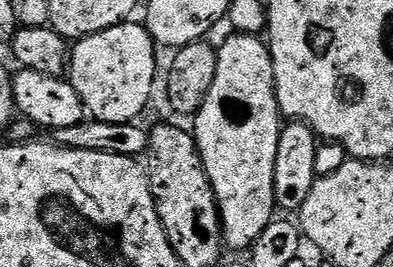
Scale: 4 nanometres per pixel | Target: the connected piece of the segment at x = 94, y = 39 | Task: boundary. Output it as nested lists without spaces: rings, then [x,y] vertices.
[[[118,22],[100,32],[81,37],[69,51],[66,78],[76,92],[83,111],[95,122],[131,123],[141,112],[142,82],[152,58],[152,39],[141,23]]]

